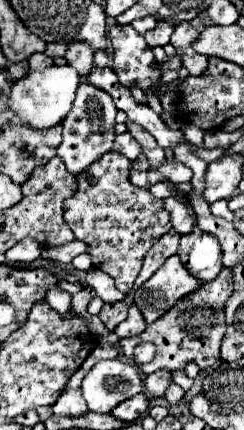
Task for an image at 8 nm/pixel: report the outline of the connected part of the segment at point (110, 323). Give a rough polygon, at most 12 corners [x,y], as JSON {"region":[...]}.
{"region":[[130,296],[116,304],[104,304],[100,320],[114,330],[130,308]]}

